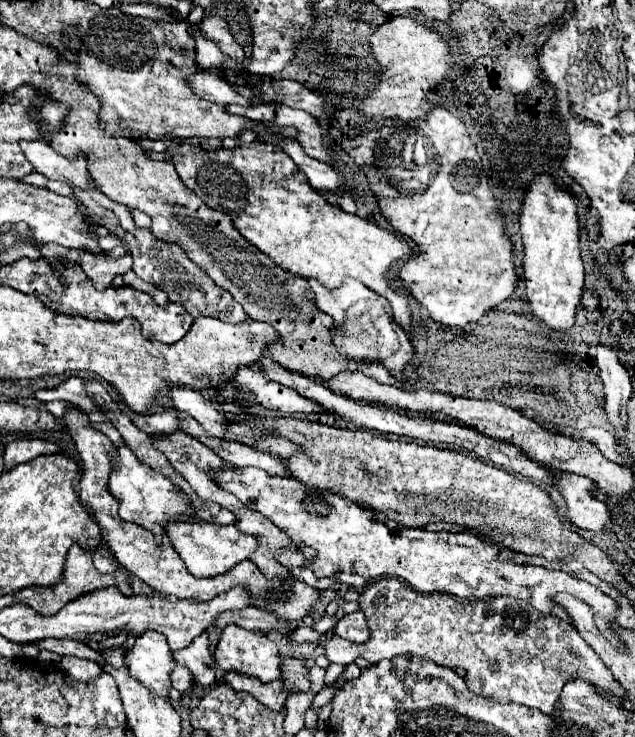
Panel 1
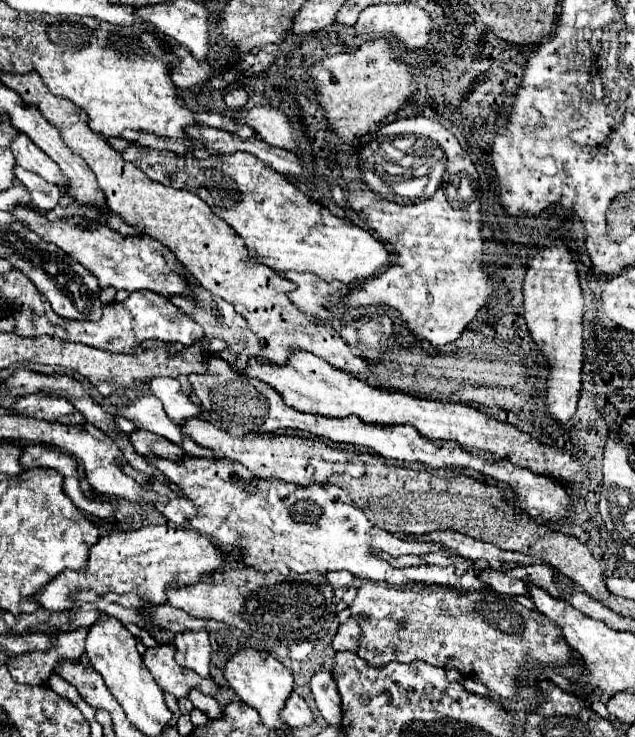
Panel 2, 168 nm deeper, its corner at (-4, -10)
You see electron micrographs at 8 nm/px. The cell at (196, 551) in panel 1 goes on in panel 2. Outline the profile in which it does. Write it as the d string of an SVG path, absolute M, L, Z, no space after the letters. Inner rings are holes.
M144 526L132 532L114 532L100 538L90 548L86 572L64 570L44 586L40 602L48 612L64 612L74 606L70 594L86 588L94 590L96 594L136 592L154 604L164 604L168 588L180 588L200 580L210 582L210 574L222 568L224 558L226 556L206 536L186 528Z

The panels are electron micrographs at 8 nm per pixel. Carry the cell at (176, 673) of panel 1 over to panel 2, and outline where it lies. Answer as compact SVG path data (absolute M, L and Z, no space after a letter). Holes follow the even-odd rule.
M192 690L190 694L188 694L188 700L194 704L194 708L198 708L198 710L202 710L208 718L222 718L224 716L224 710L220 708L220 704L212 698L212 696L206 696L206 694L202 694L202 692L196 692L196 690Z

